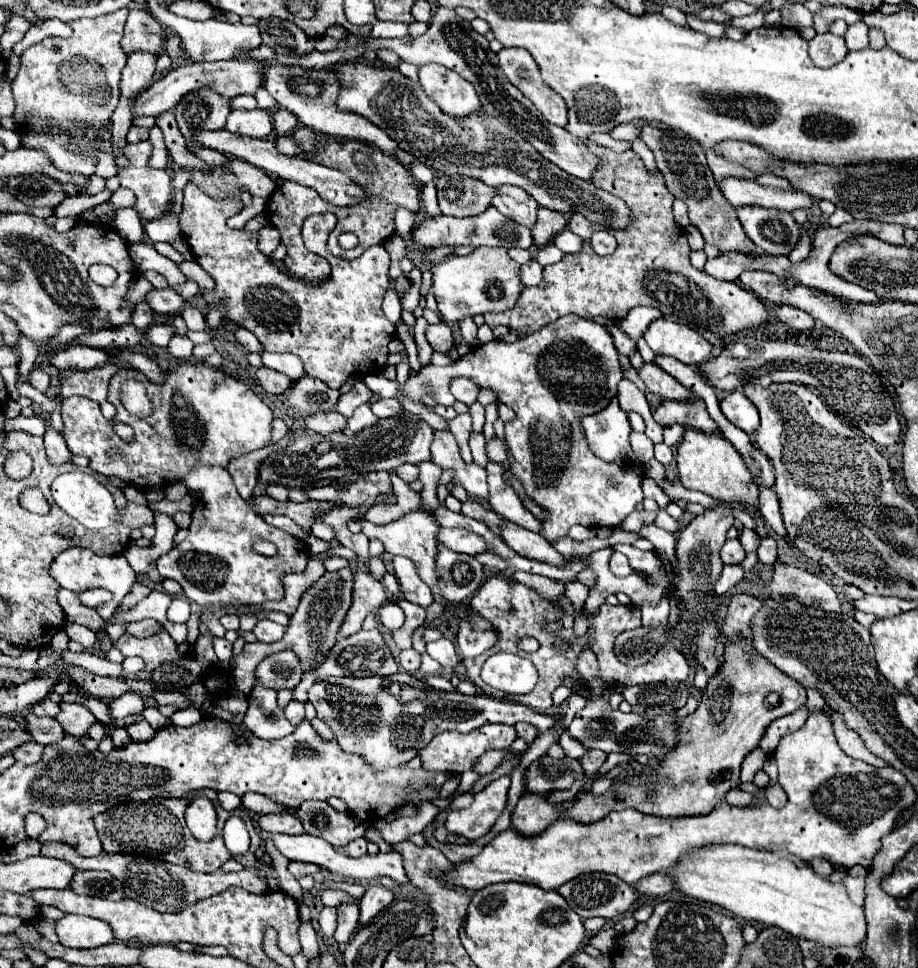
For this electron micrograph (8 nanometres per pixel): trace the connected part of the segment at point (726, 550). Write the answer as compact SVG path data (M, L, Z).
M737 538L727 540L725 546L721 548L721 560L723 564L741 564L745 558L745 550Z

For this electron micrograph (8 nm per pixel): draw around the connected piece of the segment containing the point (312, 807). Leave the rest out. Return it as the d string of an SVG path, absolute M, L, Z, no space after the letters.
M321 800L303 802L295 816L301 820L307 834L319 836L335 848L345 846L347 842L365 834L365 824L359 818L351 816L349 812L337 812Z

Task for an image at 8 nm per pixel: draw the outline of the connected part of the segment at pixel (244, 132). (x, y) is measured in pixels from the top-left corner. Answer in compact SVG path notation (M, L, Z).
M233 110L227 118L225 130L249 138L265 138L273 130L273 124L263 110Z

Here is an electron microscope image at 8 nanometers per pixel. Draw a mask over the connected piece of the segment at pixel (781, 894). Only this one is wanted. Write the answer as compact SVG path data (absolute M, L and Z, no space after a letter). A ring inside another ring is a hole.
M737 844L727 846L703 846L703 850L695 850L691 854L683 854L683 858L673 866L671 876L675 878L675 888L687 896L693 896L703 902L719 904L731 910L735 916L755 922L765 922L767 926L779 926L793 936L801 936L807 940L815 940L821 946L853 946L863 944L865 940L865 916L863 906L857 906L849 900L847 890L841 882L833 884L829 880L819 878L811 866L789 852L769 852L769 850L753 850Z

